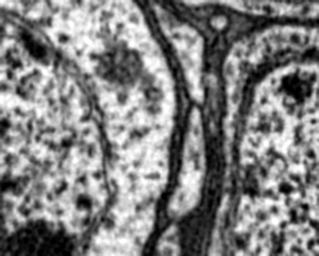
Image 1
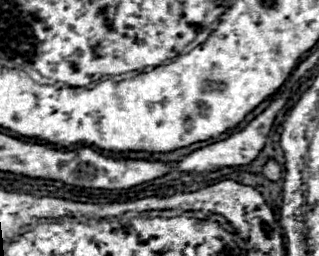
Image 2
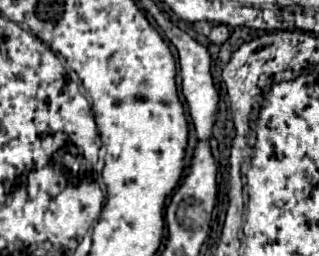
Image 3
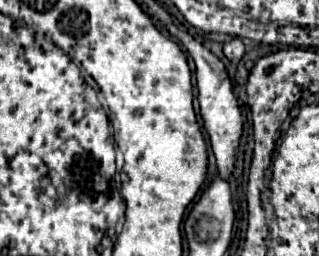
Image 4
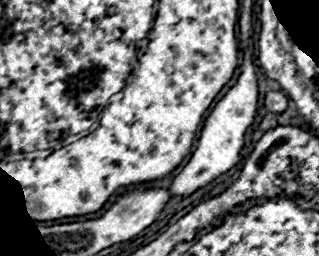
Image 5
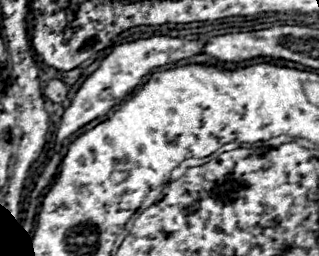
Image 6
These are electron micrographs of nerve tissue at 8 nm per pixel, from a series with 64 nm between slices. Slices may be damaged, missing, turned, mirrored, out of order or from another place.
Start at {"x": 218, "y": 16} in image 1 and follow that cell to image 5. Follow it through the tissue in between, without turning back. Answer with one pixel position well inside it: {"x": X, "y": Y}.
{"x": 277, "y": 102}

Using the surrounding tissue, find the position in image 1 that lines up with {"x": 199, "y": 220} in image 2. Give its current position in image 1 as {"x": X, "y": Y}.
{"x": 259, "y": 105}

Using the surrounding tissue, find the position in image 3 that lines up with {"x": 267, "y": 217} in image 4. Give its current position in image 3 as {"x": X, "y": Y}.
{"x": 248, "y": 205}

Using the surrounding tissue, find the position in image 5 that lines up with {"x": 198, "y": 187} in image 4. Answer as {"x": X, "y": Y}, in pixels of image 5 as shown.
{"x": 154, "y": 173}

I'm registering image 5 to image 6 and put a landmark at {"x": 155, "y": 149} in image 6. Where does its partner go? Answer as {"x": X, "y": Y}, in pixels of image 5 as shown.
{"x": 157, "y": 91}

